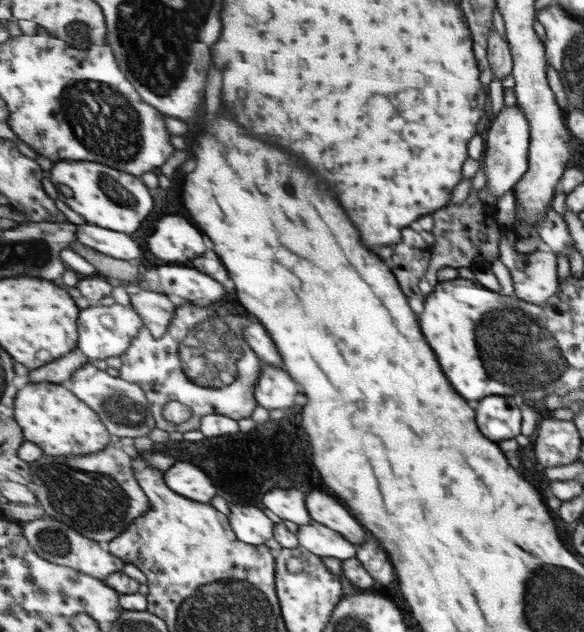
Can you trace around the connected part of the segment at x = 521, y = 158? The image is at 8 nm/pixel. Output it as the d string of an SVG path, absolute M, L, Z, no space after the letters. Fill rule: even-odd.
M518 105L503 108L494 118L491 118L485 131L487 149L481 161L482 169L488 175L488 189L496 196L502 198L508 190L513 190L523 176L529 171L531 150L531 122L522 107Z

